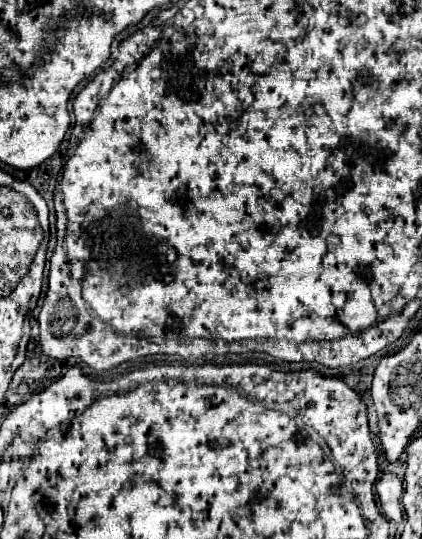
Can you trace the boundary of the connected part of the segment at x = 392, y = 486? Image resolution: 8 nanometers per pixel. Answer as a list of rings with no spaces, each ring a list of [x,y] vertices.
[[[384,473],[382,479],[376,483],[376,493],[380,499],[382,513],[386,519],[398,523],[402,519],[402,483],[396,475]]]

